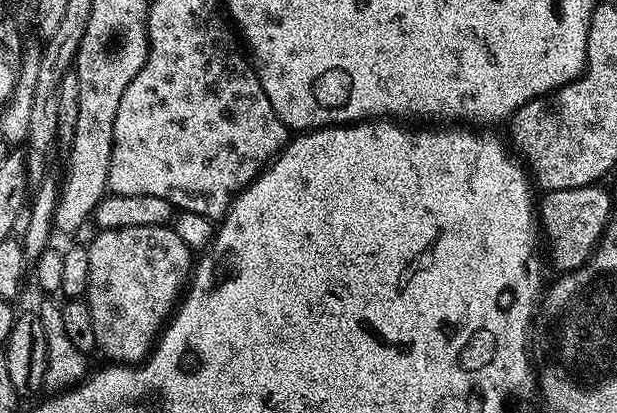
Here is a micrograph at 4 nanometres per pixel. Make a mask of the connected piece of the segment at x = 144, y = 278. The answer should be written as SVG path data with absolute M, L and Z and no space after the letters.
M164 225L162 227L134 227L133 229L121 229L120 231L110 232L111 239L111 264L108 265L107 271L96 270L94 272L91 284L87 287L85 296L89 305L89 313L93 313L93 334L97 337L97 348L100 352L104 351L108 355L110 362L115 365L138 365L150 355L155 348L156 342L165 326L170 320L181 296L184 294L185 288L189 282L189 276L193 270L193 253L185 245L185 241L181 241L181 237L177 237L174 226Z

